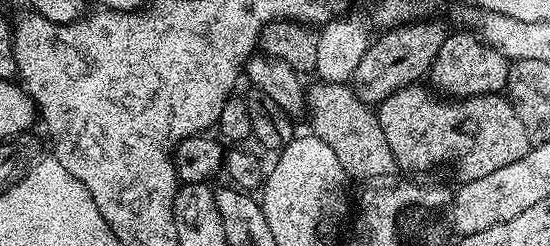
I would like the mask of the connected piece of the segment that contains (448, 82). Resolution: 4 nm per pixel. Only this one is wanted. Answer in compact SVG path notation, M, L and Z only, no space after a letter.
M460 29L446 34L443 49L439 49L439 57L435 57L431 72L432 86L442 96L454 99L470 99L476 95L500 95L509 86L510 60L503 57L491 45L487 45L474 32Z

